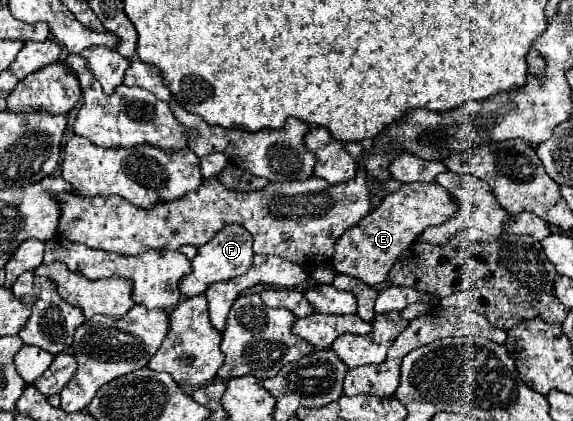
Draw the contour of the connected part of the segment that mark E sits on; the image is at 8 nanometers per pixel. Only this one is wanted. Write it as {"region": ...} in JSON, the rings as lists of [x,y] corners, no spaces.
{"region":[[[412,182],[404,184],[402,190],[388,194],[376,210],[372,210],[366,218],[362,218],[356,226],[348,228],[338,242],[334,244],[332,266],[336,272],[350,274],[354,278],[364,280],[374,286],[386,280],[388,270],[394,266],[398,256],[408,250],[414,242],[416,234],[420,234],[428,226],[436,226],[446,222],[456,212],[456,200],[434,182]]]}

